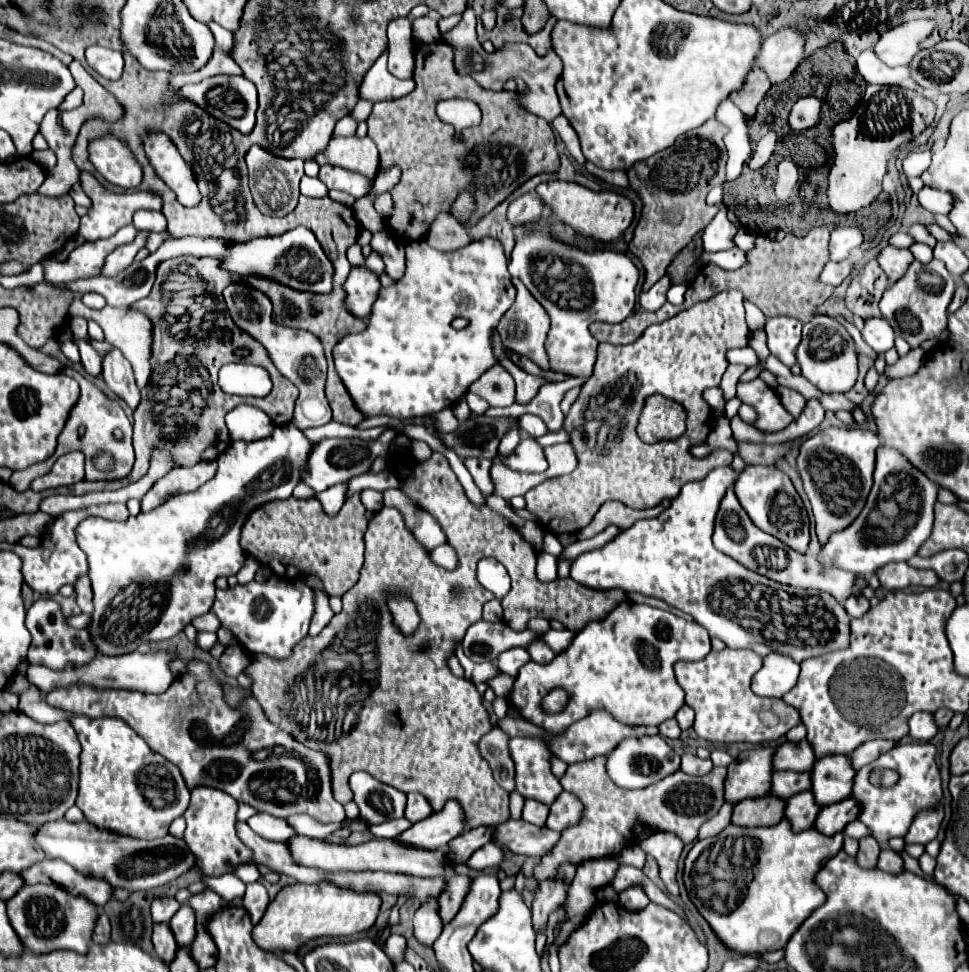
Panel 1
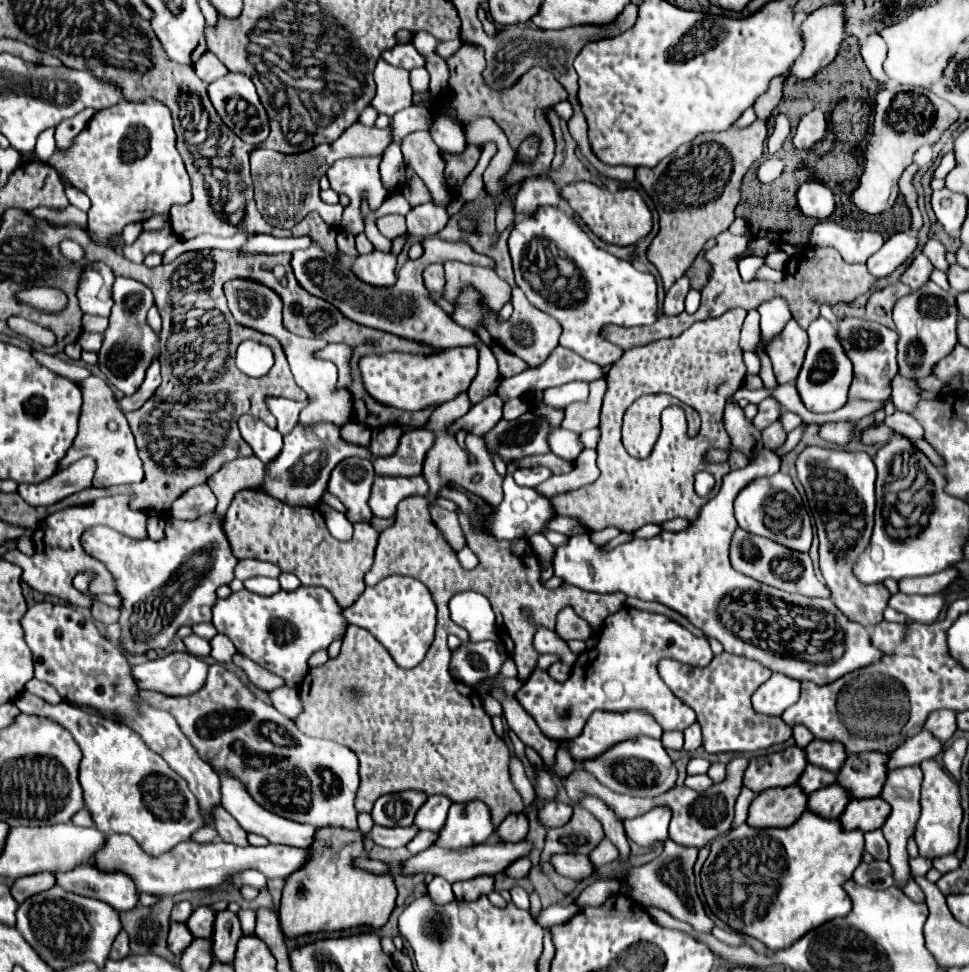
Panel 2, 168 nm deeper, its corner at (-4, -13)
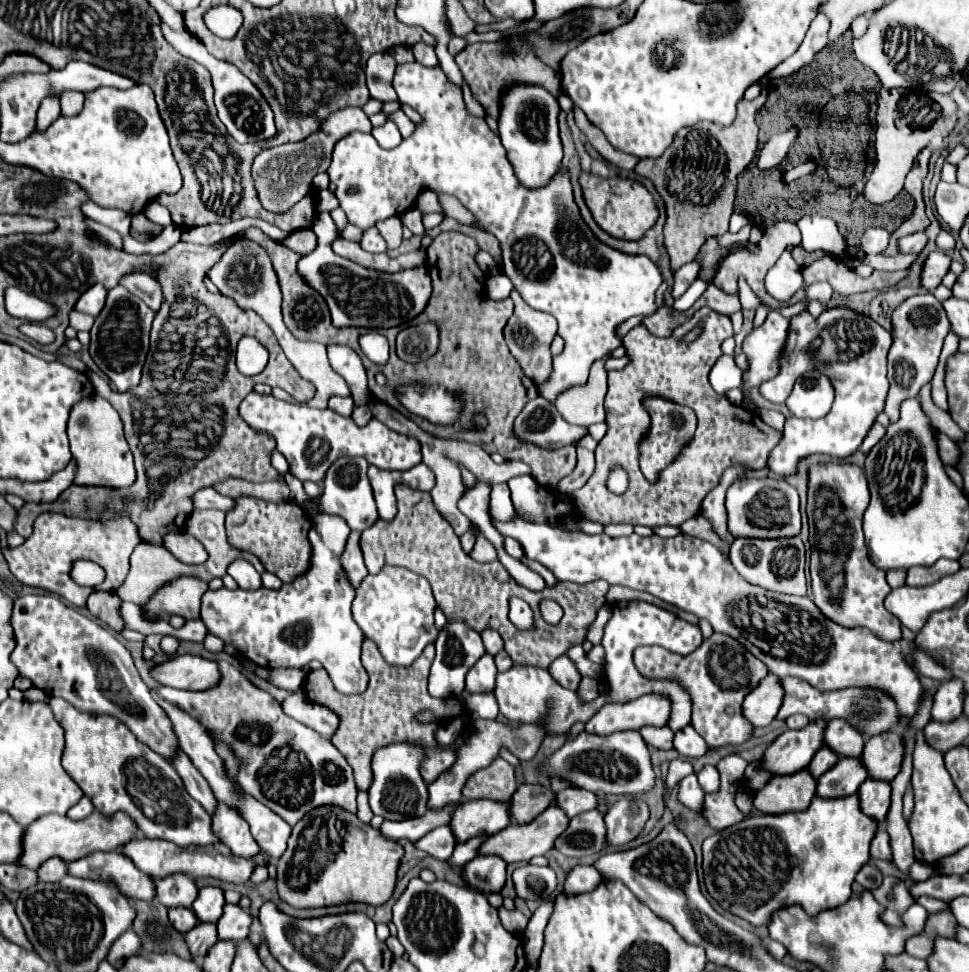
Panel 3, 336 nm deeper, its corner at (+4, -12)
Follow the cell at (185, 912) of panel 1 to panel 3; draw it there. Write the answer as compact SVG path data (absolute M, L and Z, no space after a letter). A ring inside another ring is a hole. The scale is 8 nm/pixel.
M208 886L208 888L200 890L196 902L192 904L192 910L196 912L200 922L216 922L222 916L224 904L226 904L224 892L220 888Z

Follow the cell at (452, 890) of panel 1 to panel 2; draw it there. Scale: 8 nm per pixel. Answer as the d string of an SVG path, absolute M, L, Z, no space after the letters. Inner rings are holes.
M474 877L470 881L460 881L452 885L456 901L476 901L476 897L482 897L484 893L492 893L494 879L492 877Z

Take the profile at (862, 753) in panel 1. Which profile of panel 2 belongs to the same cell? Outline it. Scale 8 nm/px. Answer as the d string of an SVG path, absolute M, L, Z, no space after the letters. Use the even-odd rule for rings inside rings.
M920 731L916 737L910 737L904 745L900 745L900 749L896 749L888 755L886 767L888 767L888 771L892 771L898 767L918 765L918 763L938 755L942 751L942 747L944 745L938 739L934 739L928 731Z

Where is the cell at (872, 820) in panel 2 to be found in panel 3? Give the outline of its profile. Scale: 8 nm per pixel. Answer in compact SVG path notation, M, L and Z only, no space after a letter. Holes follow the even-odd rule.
M868 778L858 790L862 812L876 820L884 820L886 810L890 808L890 792L892 792L890 782L884 784L884 780Z

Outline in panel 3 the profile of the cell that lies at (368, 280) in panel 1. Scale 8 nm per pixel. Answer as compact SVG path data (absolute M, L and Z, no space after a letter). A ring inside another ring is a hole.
M376 226L364 230L362 240L360 240L360 246L362 246L364 250L368 250L368 252L386 252L386 242L384 242L384 238L380 236L380 232L378 232Z

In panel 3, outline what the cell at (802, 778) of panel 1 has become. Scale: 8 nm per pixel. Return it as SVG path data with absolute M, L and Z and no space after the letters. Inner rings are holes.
M822 746L822 748L816 752L816 756L812 758L808 770L810 770L810 774L812 774L814 778L820 778L826 770L830 770L830 768L838 762L838 758L840 758L840 756L838 756L836 752L832 752L832 748Z

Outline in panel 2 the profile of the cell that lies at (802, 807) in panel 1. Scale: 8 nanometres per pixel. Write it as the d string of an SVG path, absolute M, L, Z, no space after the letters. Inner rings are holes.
M834 783L816 793L810 793L806 809L812 809L812 813L820 813L820 817L838 819L846 809L848 801L850 801L848 793L838 783Z

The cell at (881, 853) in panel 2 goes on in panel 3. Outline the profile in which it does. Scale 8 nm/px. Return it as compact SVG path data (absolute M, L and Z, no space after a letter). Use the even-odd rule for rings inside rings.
M878 830L874 840L872 840L872 848L870 854L874 860L892 860L892 848L890 848L890 836L886 830Z

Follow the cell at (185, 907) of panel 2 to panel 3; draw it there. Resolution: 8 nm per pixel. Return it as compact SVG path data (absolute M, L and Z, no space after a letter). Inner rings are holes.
M180 872L166 876L164 880L156 880L156 900L168 908L190 906L198 896L196 882L192 876L184 876Z

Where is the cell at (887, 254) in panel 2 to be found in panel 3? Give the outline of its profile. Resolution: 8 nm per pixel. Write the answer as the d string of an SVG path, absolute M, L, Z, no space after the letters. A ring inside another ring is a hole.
M916 232L916 234L910 234L906 238L902 238L898 242L898 248L900 252L920 252L928 242L928 236L924 232Z

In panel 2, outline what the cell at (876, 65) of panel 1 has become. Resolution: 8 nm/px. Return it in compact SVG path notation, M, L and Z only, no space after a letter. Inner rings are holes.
M870 35L868 41L862 45L862 59L872 75L874 81L878 83L888 83L888 75L882 69L882 63L886 59L886 43L880 35Z

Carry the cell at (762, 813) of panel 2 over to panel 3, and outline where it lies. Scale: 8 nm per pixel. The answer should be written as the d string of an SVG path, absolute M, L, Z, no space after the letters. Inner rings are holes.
M804 768L796 774L774 776L760 792L756 792L754 808L762 814L800 812L808 808L814 796L816 778L812 778L808 768Z

